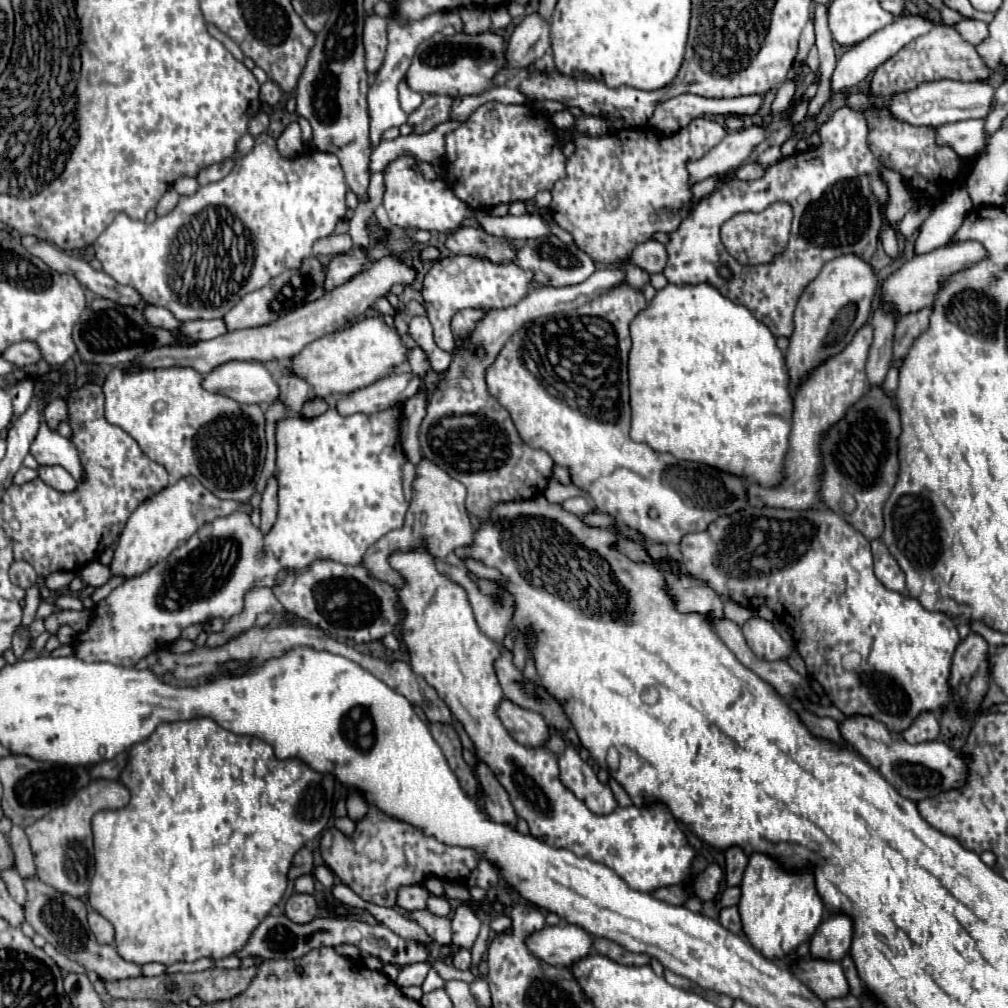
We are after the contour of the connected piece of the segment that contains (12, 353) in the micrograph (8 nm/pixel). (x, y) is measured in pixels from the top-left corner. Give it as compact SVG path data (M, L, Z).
M23 340L23 342L11 344L7 348L7 352L3 352L3 358L13 362L15 366L33 366L41 360L41 350L35 342Z

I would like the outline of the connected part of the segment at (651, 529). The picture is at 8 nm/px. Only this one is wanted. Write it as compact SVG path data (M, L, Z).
M615 284L605 294L579 308L525 324L503 346L495 364L487 368L487 388L491 396L509 410L519 428L519 436L523 436L531 448L545 450L555 464L567 466L573 484L587 490L597 510L609 512L617 522L637 530L651 542L679 544L683 536L703 532L717 518L743 510L747 506L747 482L745 478L721 472L707 464L683 462L671 454L655 452L649 444L639 444L629 438L629 322L645 306L647 302L641 290L629 284Z

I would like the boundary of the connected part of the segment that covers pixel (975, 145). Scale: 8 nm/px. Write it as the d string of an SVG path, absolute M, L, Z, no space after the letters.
M961 120L935 128L937 146L953 148L961 158L973 158L985 146L983 120Z

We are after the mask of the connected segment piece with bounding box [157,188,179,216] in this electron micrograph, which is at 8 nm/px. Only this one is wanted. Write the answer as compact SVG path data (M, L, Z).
M171 188L171 190L167 190L167 192L163 194L163 198L159 200L159 204L157 204L157 214L159 214L159 216L167 214L171 208L175 208L177 200L179 200L179 194L177 194L173 188Z

